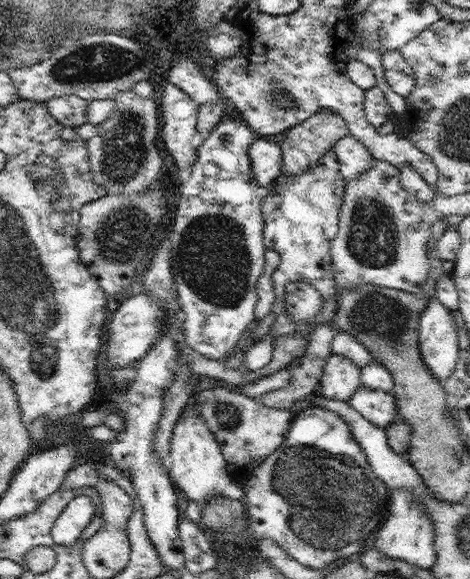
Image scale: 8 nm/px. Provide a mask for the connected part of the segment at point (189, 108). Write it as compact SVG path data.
M169 80L162 82L160 90L162 99L160 99L159 110L162 113L162 139L165 146L175 160L178 172L191 167L196 162L196 148L194 142L198 141L199 133L197 132L197 111L198 104L194 99L190 98L183 90L171 84Z

